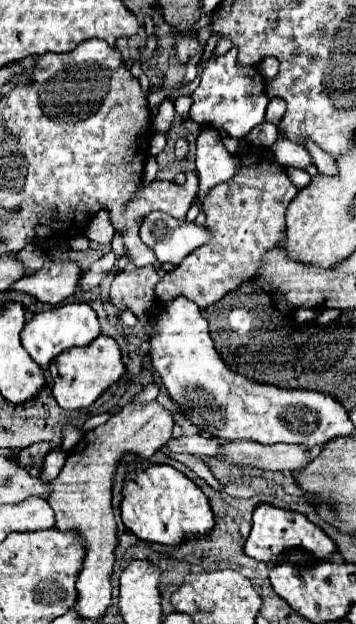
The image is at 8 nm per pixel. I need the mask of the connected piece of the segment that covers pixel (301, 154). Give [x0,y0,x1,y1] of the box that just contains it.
[269,139,313,169]

